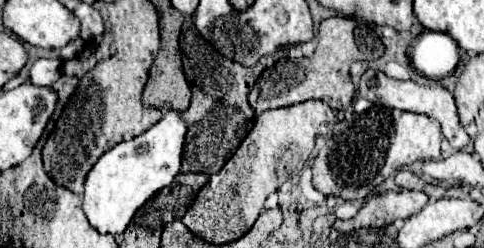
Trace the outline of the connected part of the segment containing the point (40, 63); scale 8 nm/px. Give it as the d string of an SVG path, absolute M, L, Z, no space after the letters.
M35 59L31 65L29 79L35 85L53 85L61 75L61 61L59 59Z

